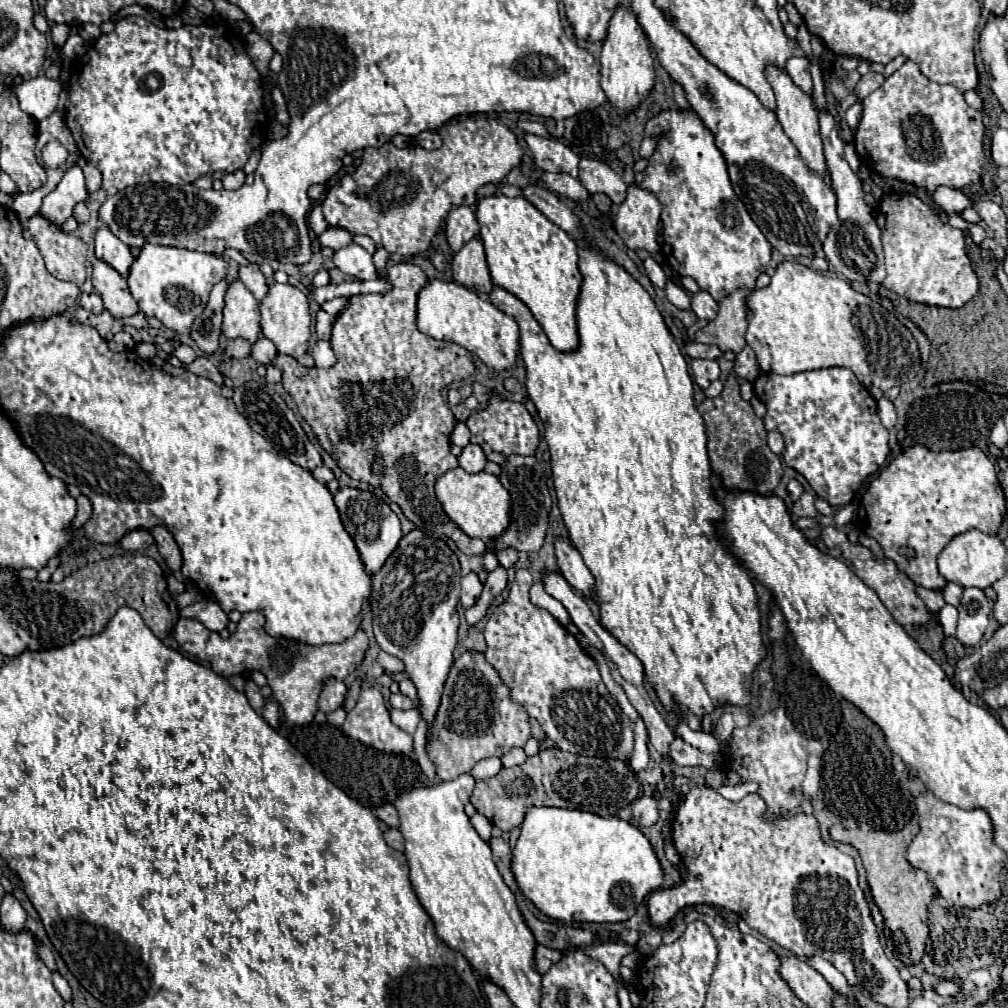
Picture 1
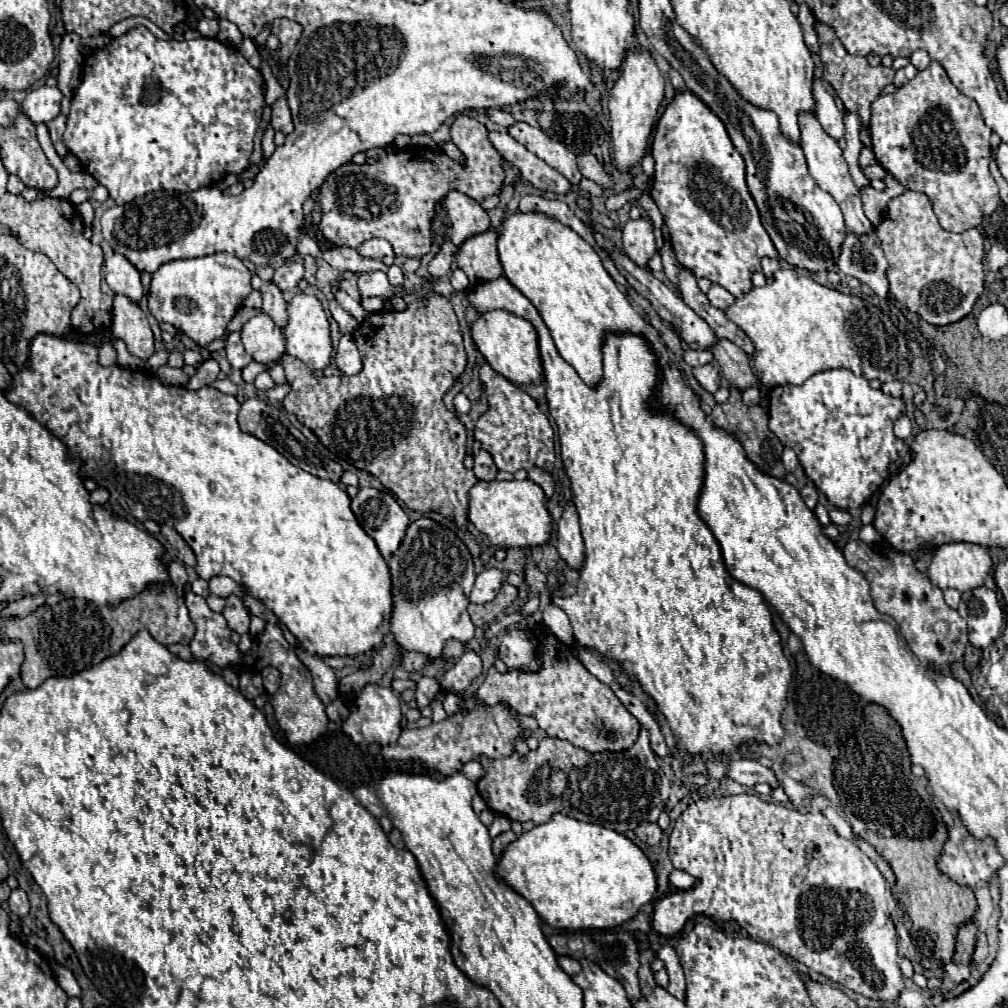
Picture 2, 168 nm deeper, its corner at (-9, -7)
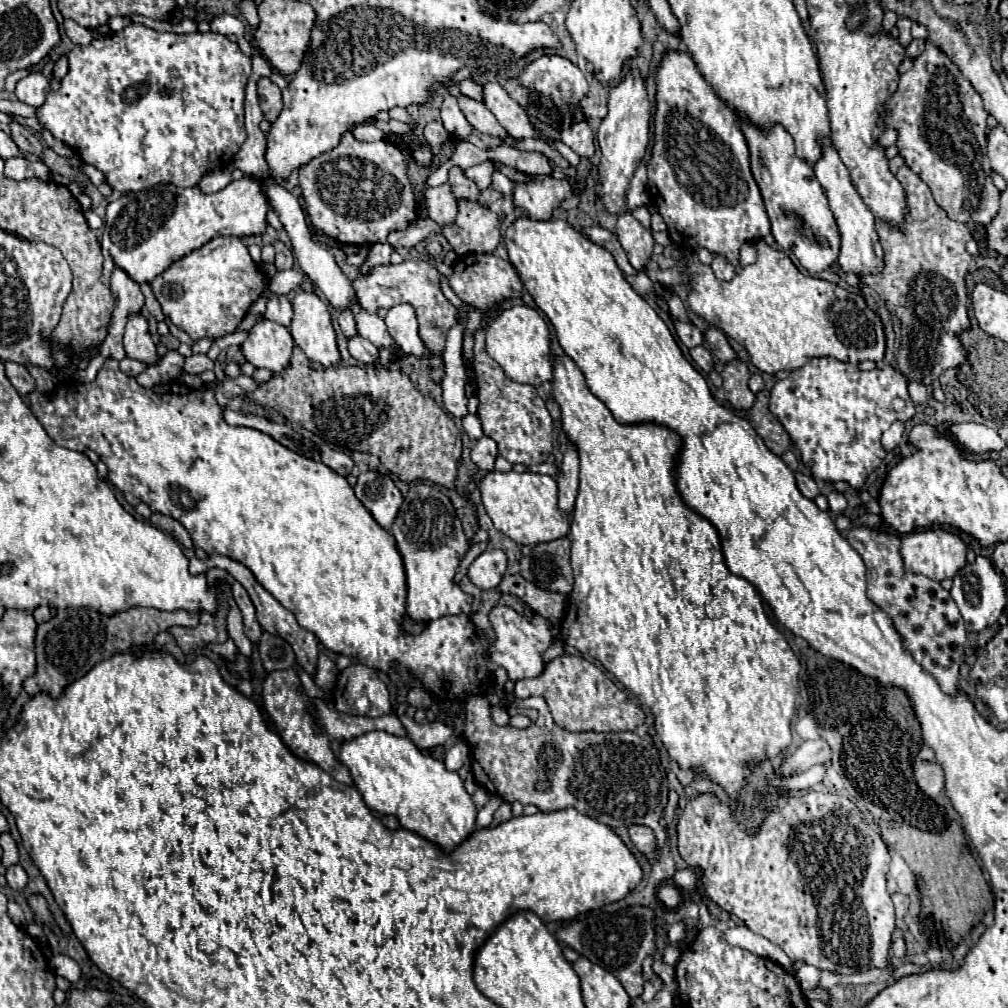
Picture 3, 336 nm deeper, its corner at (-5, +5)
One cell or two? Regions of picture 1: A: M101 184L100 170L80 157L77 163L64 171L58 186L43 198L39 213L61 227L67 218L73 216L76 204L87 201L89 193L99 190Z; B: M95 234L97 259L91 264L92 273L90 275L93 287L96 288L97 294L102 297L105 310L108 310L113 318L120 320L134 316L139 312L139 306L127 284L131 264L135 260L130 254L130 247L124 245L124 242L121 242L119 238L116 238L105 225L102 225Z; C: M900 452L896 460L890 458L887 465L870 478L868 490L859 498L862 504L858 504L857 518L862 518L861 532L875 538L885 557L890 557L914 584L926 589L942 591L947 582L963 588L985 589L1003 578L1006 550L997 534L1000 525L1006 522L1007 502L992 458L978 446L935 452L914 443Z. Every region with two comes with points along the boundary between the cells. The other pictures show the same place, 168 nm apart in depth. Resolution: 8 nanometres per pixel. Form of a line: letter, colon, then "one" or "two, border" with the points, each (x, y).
A: two, border (79, 162), (84, 174), (85, 187), (89, 192)
B: two, border (96, 259), (107, 263), (126, 279)
C: two, border (996, 535), (975, 528), (958, 533), (936, 558), (937, 571), (947, 581)

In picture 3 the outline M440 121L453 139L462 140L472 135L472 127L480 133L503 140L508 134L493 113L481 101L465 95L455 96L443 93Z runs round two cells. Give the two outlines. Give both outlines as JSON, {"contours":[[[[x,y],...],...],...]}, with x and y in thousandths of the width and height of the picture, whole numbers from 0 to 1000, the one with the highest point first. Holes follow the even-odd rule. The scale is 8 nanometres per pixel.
{"contours":[[[[439,92],[439,103],[438,104],[437,120],[441,125],[449,138],[452,140],[458,139],[465,134],[468,134],[468,125],[463,120],[459,110],[452,100],[451,95],[445,92]]],[[[459,93],[453,94],[452,100],[463,120],[476,132],[491,135],[495,139],[499,139],[504,134],[489,112],[486,112],[477,100],[472,100]]]]}

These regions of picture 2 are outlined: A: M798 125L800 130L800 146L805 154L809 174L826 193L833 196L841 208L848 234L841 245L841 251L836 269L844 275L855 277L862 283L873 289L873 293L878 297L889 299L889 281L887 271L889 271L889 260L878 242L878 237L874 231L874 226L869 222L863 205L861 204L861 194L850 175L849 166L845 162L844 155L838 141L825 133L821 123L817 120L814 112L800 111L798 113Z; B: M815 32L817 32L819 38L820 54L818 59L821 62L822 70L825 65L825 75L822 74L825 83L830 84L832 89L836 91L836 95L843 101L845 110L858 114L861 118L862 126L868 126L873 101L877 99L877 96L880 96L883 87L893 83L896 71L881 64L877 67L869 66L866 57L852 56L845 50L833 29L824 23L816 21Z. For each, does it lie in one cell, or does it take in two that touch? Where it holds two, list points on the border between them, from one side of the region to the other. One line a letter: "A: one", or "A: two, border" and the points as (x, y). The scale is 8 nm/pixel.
A: two, border (873, 230), (862, 234), (848, 233)
B: one

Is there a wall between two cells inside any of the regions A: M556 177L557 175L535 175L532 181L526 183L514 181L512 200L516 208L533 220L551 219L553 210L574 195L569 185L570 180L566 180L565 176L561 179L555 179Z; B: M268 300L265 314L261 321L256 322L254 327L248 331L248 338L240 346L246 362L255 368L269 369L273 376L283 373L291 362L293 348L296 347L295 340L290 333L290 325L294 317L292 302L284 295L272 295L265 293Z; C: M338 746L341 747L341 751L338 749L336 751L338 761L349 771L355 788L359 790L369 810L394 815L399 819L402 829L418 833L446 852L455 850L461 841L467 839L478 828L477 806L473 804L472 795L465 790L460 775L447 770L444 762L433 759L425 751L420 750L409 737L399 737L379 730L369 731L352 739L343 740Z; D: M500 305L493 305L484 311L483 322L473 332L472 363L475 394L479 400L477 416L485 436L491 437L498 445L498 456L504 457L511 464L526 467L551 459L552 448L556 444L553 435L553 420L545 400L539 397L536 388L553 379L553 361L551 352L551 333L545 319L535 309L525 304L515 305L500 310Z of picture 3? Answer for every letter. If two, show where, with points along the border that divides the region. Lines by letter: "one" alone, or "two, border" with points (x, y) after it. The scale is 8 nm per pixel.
A: one
B: two, border (263, 318), (276, 321), (289, 328)
C: one
D: two, border (500, 310), (485, 330), (486, 352), (510, 378), (517, 382), (532, 384), (536, 387)

